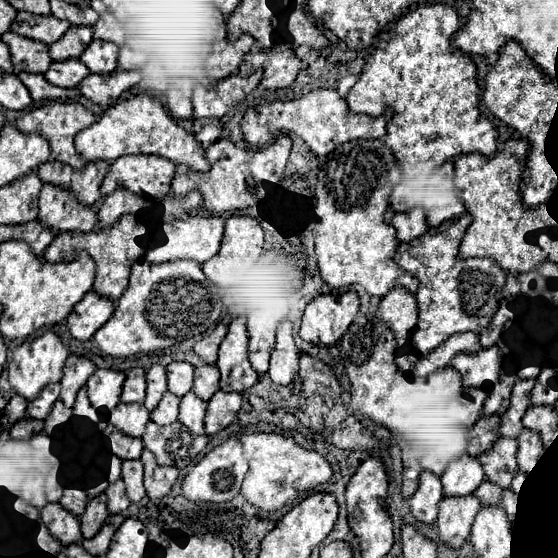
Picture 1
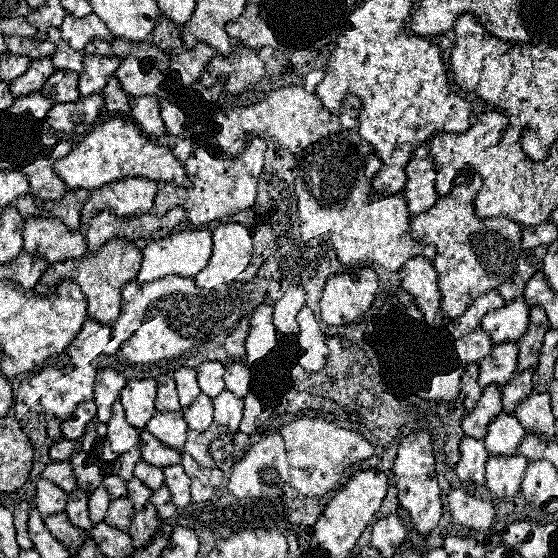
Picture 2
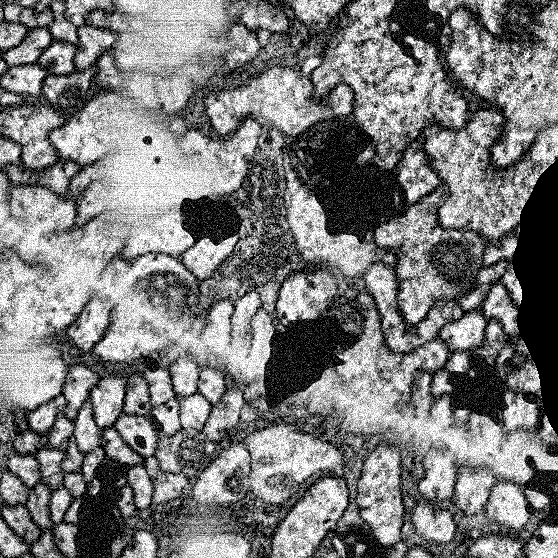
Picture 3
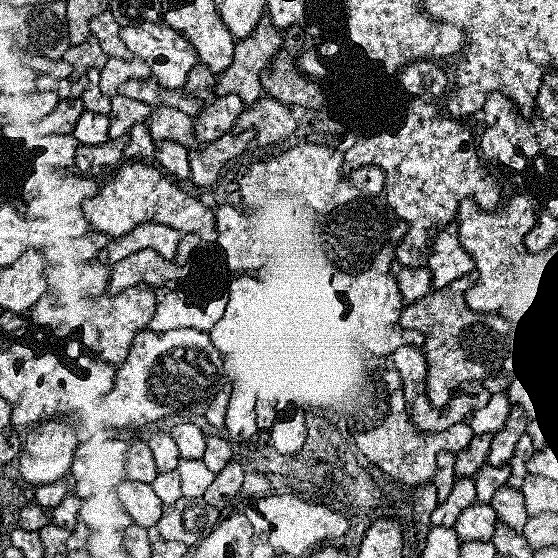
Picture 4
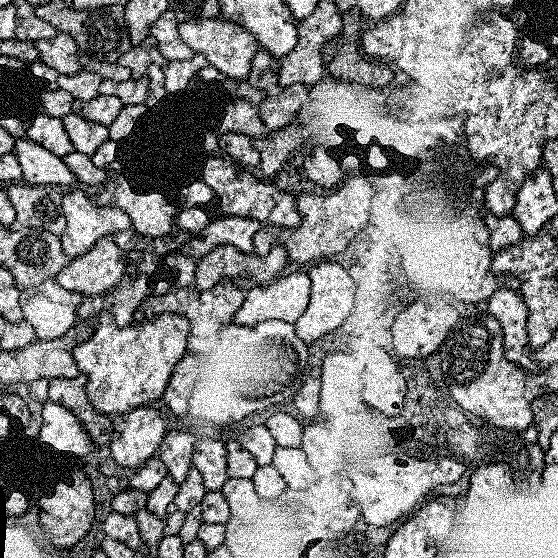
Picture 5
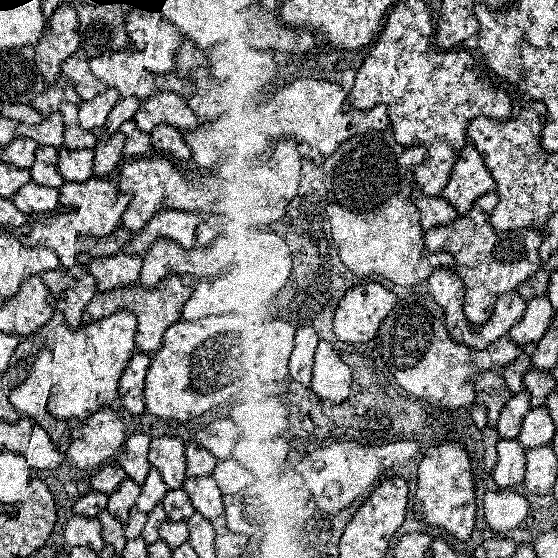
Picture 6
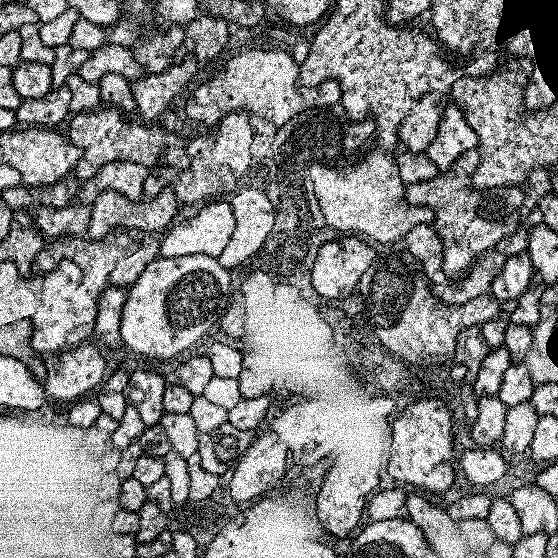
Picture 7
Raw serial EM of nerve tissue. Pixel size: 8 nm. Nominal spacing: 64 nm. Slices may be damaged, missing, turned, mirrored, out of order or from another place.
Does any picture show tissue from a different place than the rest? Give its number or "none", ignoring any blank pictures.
none

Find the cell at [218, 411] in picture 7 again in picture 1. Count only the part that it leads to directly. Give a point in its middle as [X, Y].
[166, 414]

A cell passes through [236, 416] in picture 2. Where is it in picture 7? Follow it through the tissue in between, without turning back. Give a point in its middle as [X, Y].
[225, 391]

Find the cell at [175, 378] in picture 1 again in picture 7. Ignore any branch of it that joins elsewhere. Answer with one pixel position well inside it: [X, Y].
[227, 361]

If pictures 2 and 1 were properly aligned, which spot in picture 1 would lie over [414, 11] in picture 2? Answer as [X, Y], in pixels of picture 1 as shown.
[457, 24]

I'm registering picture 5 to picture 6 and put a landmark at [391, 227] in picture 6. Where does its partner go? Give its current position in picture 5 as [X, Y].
[459, 238]

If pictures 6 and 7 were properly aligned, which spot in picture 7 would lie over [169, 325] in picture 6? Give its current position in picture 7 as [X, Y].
[146, 265]

